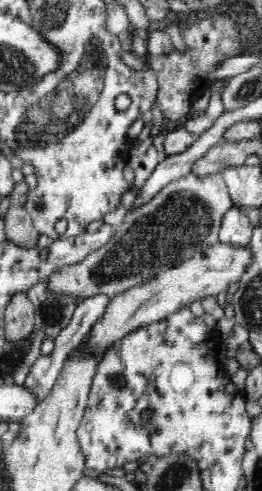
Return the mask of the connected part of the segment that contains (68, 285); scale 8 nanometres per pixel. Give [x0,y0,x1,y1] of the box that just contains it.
[49,173,233,298]

